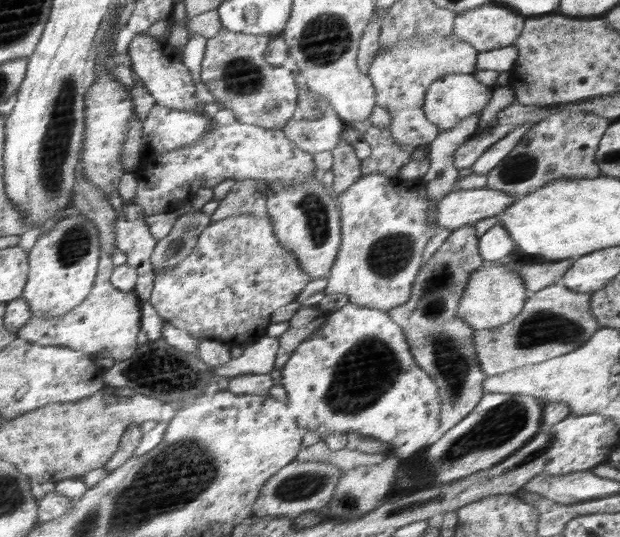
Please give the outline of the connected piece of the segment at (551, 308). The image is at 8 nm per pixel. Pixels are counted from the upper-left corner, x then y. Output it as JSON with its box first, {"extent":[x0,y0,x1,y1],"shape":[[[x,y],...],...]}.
{"extent":[472,283,599,376],"shape":[[[553,283],[530,295],[522,312],[512,321],[494,329],[475,330],[472,341],[480,368],[491,376],[570,353],[583,346],[598,329],[599,321],[591,313],[591,294]]]}

